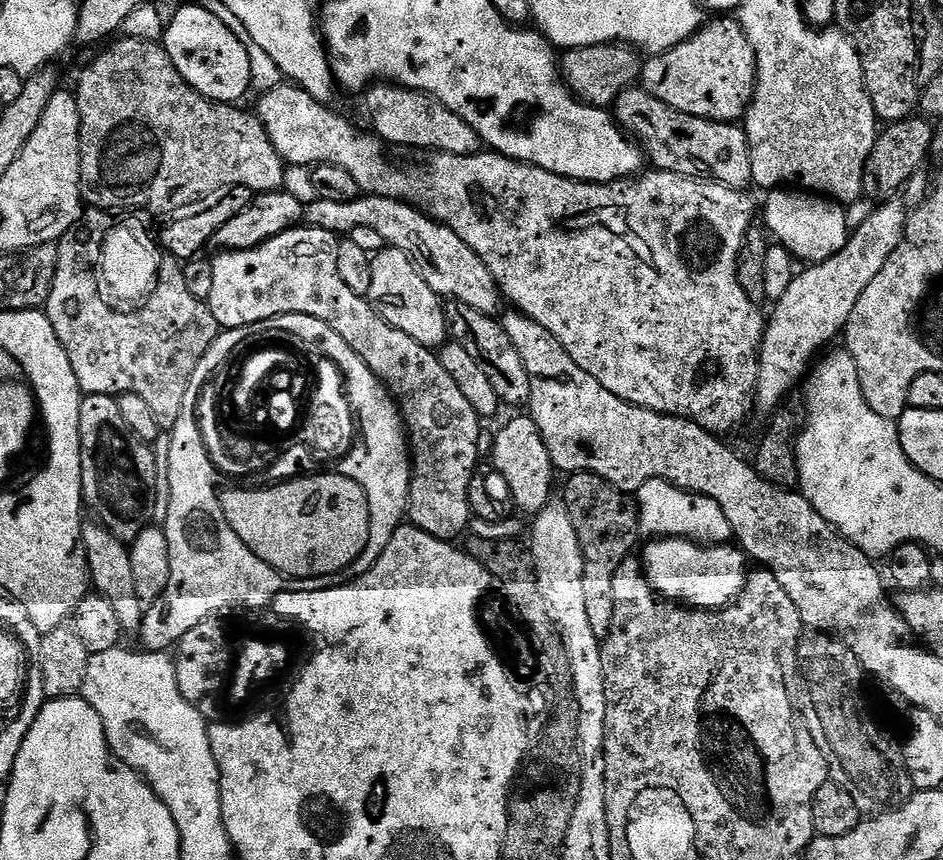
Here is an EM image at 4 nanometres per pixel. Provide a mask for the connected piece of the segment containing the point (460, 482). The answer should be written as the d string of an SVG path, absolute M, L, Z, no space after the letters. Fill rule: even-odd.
M297 226L278 234L278 238L270 238L257 248L245 252L220 252L218 258L211 261L213 286L206 301L208 309L224 330L251 329L263 325L266 318L282 314L310 314L329 324L341 336L342 342L346 342L346 346L350 346L350 350L354 350L358 358L370 366L372 373L383 382L400 407L412 457L412 485L408 491L406 513L411 527L420 528L439 540L459 541L459 536L469 531L474 519L472 507L468 505L468 491L472 475L482 460L478 454L482 418L474 406L470 406L466 394L458 390L458 382L446 374L439 355L433 349L422 346L410 338L410 334L402 334L402 330L390 326L390 322L380 317L365 297L354 294L354 290L342 282L342 274L338 274L339 245L337 233L311 226Z

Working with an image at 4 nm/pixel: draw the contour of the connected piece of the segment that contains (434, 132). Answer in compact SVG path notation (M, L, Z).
M387 82L377 83L363 93L368 103L368 116L372 119L375 135L385 145L397 144L400 148L428 148L429 153L445 152L459 156L475 156L481 151L480 135L458 114L446 110L442 102L413 88L401 88Z

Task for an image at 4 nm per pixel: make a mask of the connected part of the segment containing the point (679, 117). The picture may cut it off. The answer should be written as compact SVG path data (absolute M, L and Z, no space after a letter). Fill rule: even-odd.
M639 86L618 94L610 111L655 171L682 174L695 180L713 180L736 191L743 191L752 184L749 142L743 127L732 122L682 114L682 110L658 102L654 94L646 94L646 90Z

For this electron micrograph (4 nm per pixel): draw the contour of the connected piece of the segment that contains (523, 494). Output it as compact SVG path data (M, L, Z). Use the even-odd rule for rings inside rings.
M531 415L516 416L513 420L505 422L495 433L491 467L506 478L506 486L510 486L510 494L514 498L517 509L522 513L535 514L546 506L546 502L553 499L552 492L552 459L546 450L546 442L538 430L538 426L532 421Z

